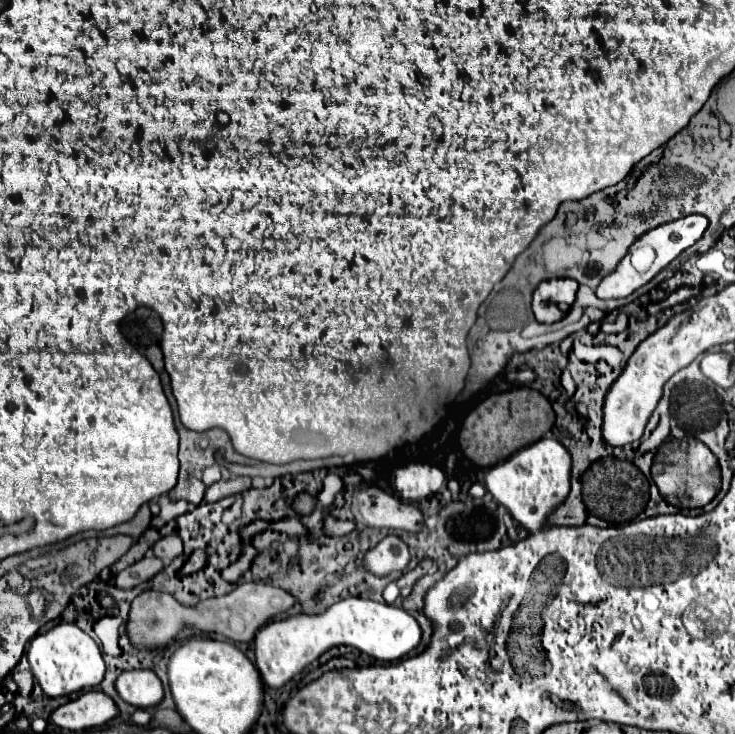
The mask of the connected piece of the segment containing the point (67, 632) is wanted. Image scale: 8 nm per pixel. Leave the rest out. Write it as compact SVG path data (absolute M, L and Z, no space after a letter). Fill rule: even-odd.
M63 622L51 628L49 632L35 636L31 640L31 654L27 650L27 658L31 658L31 672L35 680L41 684L43 692L51 698L99 686L105 676L106 664L99 645L75 624Z

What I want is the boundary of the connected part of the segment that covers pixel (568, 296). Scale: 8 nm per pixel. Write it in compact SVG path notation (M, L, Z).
M551 278L543 280L535 292L533 292L533 314L539 322L557 322L565 316L567 308L575 302L575 292L577 292L577 282L571 278Z

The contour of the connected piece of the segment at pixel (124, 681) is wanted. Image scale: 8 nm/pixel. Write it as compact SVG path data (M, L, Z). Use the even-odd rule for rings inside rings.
M151 670L123 672L115 680L115 690L127 704L135 708L151 708L163 700L163 686Z

